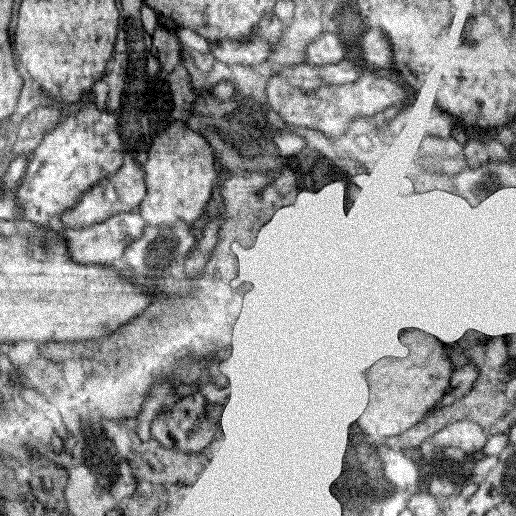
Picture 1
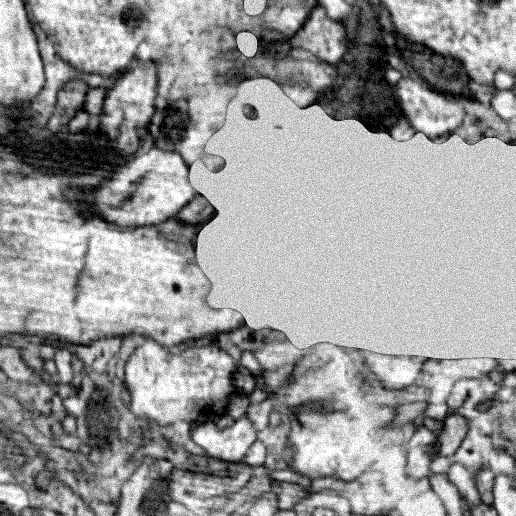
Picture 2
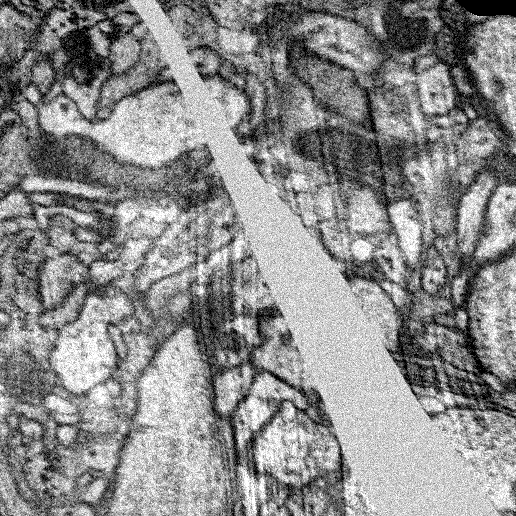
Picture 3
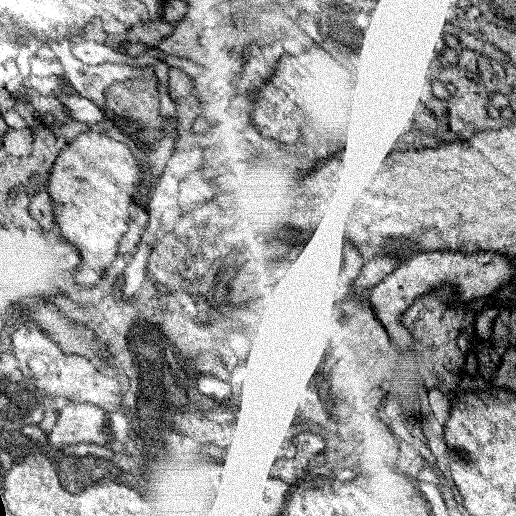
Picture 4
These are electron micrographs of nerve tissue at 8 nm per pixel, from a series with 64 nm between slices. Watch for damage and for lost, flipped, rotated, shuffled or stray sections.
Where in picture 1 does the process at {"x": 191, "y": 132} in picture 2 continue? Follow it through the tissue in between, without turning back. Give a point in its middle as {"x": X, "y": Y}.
{"x": 181, "y": 172}

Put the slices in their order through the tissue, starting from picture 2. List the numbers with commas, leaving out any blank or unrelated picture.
2, 4, 3, 1

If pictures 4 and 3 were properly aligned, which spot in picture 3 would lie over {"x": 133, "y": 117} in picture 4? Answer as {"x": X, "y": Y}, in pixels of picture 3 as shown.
{"x": 94, "y": 157}

